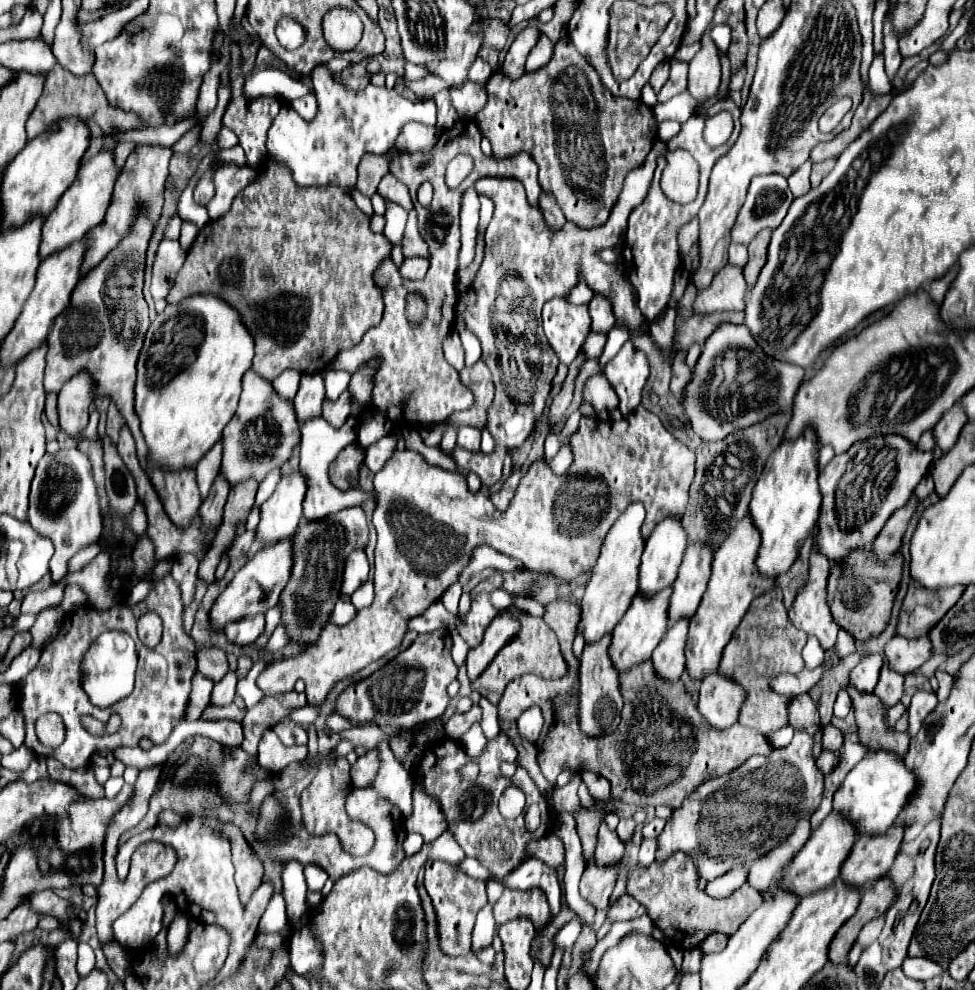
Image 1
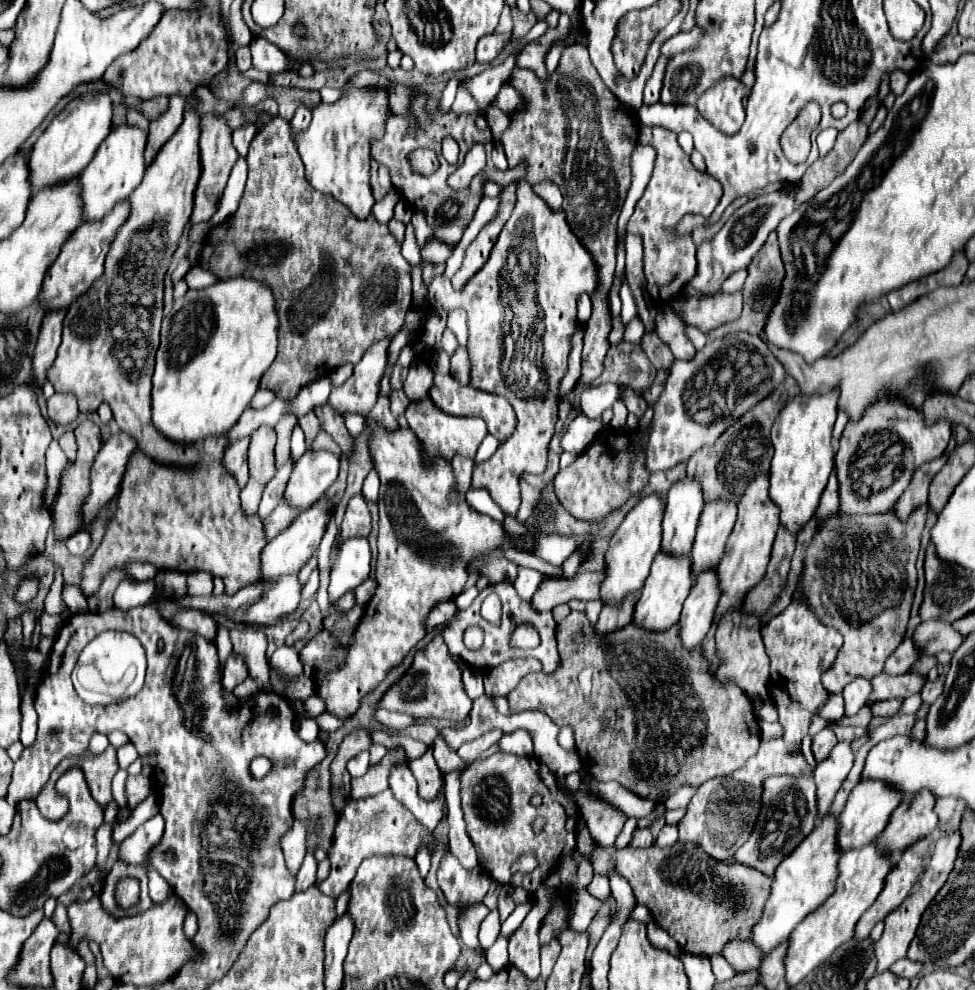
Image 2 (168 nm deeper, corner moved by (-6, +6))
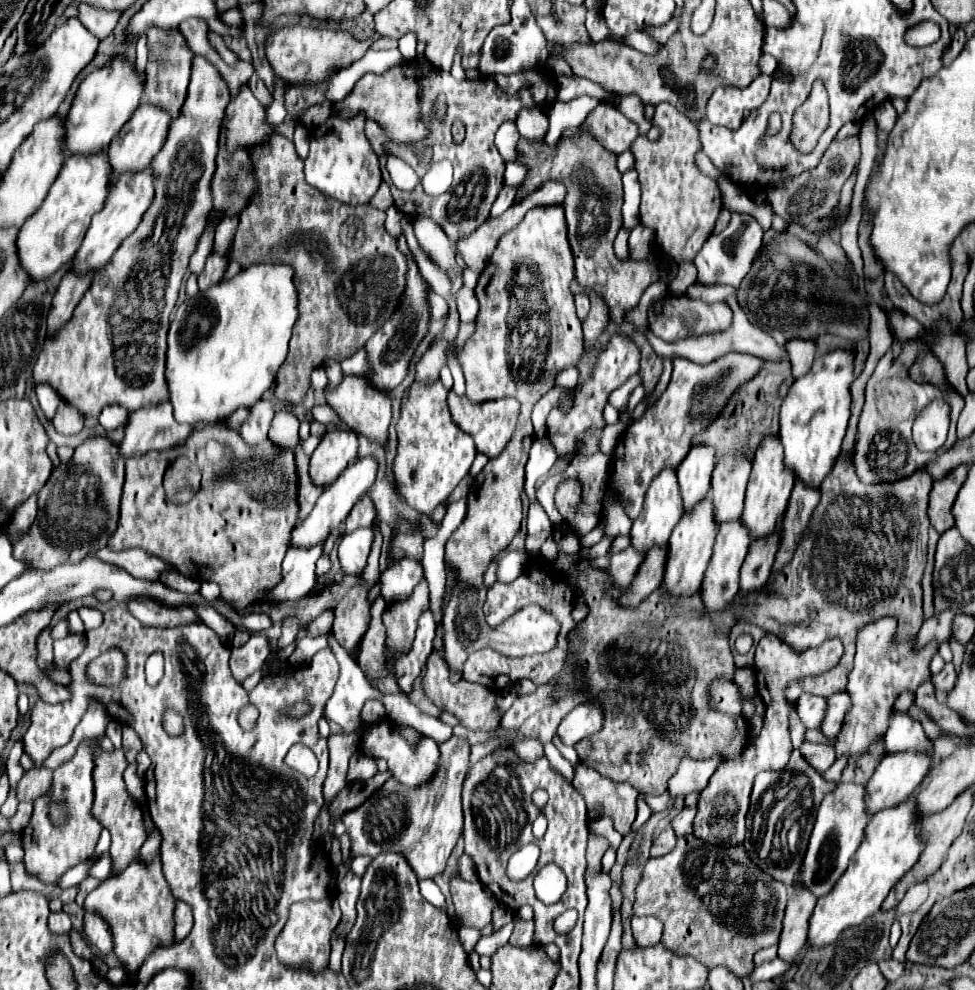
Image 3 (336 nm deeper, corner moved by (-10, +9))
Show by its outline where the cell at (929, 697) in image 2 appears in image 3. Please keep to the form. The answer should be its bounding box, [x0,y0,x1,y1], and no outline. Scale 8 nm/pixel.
[932,663,956,691]

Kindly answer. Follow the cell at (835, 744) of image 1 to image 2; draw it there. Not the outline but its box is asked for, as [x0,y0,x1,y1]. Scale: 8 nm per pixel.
[812,728,838,762]

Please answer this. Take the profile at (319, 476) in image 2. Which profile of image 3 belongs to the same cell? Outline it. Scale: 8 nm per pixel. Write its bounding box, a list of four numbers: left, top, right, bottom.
[310,429,358,485]

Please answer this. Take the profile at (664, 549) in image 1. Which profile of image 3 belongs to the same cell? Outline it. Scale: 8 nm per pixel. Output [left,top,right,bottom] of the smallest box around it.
[678,445,716,511]

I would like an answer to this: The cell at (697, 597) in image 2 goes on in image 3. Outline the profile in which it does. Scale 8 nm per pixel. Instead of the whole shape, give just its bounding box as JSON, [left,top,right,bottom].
[702,519,750,611]

